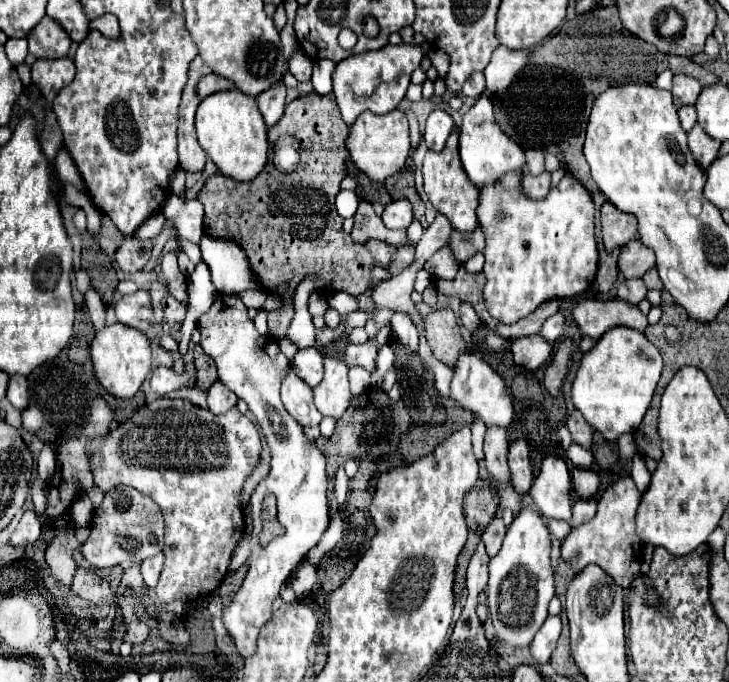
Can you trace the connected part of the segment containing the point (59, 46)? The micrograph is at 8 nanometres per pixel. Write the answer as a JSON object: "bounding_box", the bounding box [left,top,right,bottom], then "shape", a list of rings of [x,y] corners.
{"bounding_box":[26,16,72,58],"shape":[[[44,16],[26,38],[28,52],[36,58],[64,58],[72,44],[70,36],[60,28],[60,24],[48,16]]]}

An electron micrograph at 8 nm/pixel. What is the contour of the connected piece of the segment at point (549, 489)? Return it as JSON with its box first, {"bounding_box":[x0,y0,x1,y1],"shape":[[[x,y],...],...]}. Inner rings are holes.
{"bounding_box":[530,456,572,520],"shape":[[[546,456],[540,474],[536,476],[530,498],[536,510],[544,518],[556,518],[556,520],[570,520],[572,516],[572,504],[570,504],[570,470],[568,464],[564,464],[562,458]]]}

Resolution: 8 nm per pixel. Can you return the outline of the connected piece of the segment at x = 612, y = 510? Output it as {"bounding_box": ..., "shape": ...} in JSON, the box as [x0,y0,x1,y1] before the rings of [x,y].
{"bounding_box":[562,476,642,588],"shape":[[[630,476],[620,478],[600,496],[596,516],[590,522],[574,528],[562,542],[562,558],[570,562],[574,572],[582,572],[588,564],[596,564],[602,570],[606,570],[606,574],[610,574],[622,588],[628,588],[634,574],[640,572],[638,554],[642,550],[642,544],[634,530],[634,514],[641,496]]]}

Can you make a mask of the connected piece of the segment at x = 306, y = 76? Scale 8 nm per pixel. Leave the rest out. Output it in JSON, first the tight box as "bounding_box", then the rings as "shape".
{"bounding_box":[290,50,312,82],"shape":[[[298,50],[292,58],[290,58],[290,72],[296,76],[296,80],[308,82],[312,78],[312,60],[308,58],[308,54],[304,50]]]}

